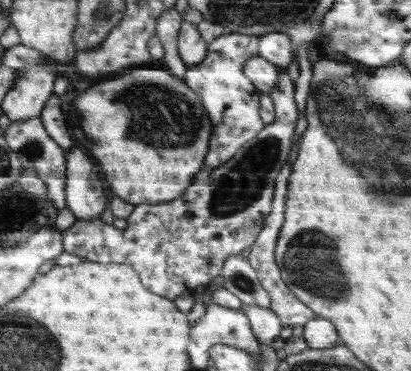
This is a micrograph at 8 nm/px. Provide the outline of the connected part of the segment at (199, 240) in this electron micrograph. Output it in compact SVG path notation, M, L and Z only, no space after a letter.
M278 67L279 70L279 81L275 83L275 87L269 91L269 96L271 100L274 102L274 114L275 118L273 122L266 123L264 130L260 132L259 135L256 135L255 139L249 140L249 142L245 143L243 147L237 151L237 154L233 155L231 159L228 160L223 166L217 168L215 171L211 170L208 172L207 169L201 170L197 176L193 179L193 188L187 188L185 190L185 194L181 196L181 200L174 199L170 202L163 202L158 204L139 204L134 206L134 210L131 212L131 215L126 219L127 227L125 228L117 228L117 224L105 224L105 222L101 222L100 218L96 220L79 220L73 224L69 229L64 232L64 252L67 254L73 254L75 256L79 256L79 258L83 258L86 261L93 261L94 263L101 264L109 264L109 263L117 263L117 264L125 264L136 269L138 273L140 273L140 279L145 280L145 288L149 288L151 292L157 292L159 296L168 297L169 300L175 300L177 296L184 295L185 293L193 293L197 286L209 286L216 276L224 274L224 264L226 260L228 260L229 256L233 254L241 254L245 247L250 247L257 238L257 235L263 229L263 225L265 224L265 220L271 211L271 198L273 198L273 186L275 186L275 176L279 174L281 171L281 167L285 165L285 161L287 160L289 153L291 152L291 137L293 137L293 131L295 131L295 125L297 125L297 104L294 98L294 90L295 85L289 74L287 73L287 69L283 69L283 67Z

